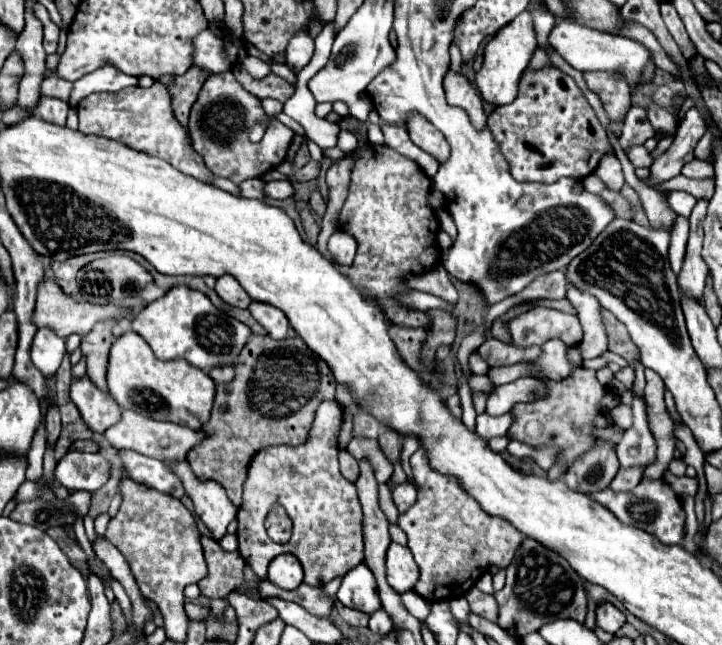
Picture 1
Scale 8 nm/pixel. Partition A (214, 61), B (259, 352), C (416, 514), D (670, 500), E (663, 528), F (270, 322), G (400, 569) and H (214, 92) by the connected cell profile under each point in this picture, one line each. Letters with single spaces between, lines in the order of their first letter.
A
B
C
D E
F
G
H

